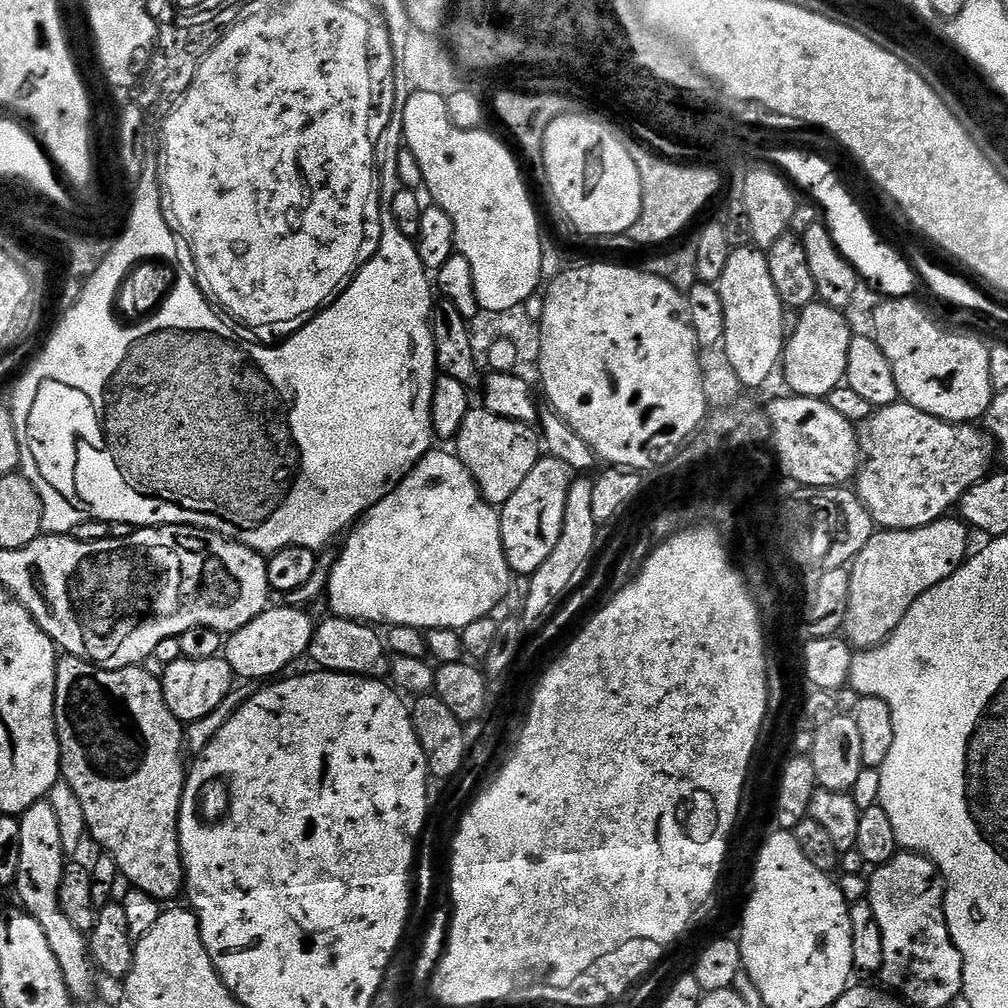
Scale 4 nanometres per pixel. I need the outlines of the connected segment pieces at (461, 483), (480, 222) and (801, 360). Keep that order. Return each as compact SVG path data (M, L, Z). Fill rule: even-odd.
M429 450L420 463L413 468L412 473L401 482L398 487L386 494L382 502L374 505L369 512L365 512L360 517L358 523L347 533L348 541L344 544L344 549L340 552L340 557L333 564L330 564L328 574L328 586L326 589L326 601L332 609L331 615L340 616L343 620L358 620L367 622L373 626L396 625L398 627L414 627L421 630L430 628L454 628L461 629L470 626L470 622L478 622L478 618L493 615L496 607L504 600L504 595L508 592L508 587L514 581L514 573L508 567L506 554L502 546L502 534L500 533L500 513L493 505L485 500L484 495L478 490L470 470L460 461L459 456L448 452L436 452Z
M413 91L406 103L403 143L418 158L426 192L432 195L431 203L450 214L454 222L456 252L465 256L474 270L474 290L485 312L510 313L521 307L542 284L542 258L546 247L540 241L540 220L536 208L528 197L524 176L512 157L512 152L496 136L485 130L459 129L447 114L446 99L438 94Z
M819 302L801 309L800 325L794 336L787 339L782 357L782 375L788 380L792 392L796 396L825 399L834 389L841 387L846 380L848 354L853 335L851 321L843 311Z

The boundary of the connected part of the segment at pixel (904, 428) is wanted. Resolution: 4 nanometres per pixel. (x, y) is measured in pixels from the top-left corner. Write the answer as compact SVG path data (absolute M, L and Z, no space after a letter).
M903 402L886 405L885 408L876 408L872 413L872 417L864 421L862 431L859 433L860 447L862 449L862 463L858 469L858 475L854 480L854 491L856 495L860 497L866 510L872 515L874 524L884 530L905 532L906 530L914 530L915 528L921 528L927 524L932 524L936 520L945 519L945 517L951 513L948 511L950 511L951 508L953 511L953 509L959 505L960 499L964 497L979 480L983 480L985 476L989 475L991 468L988 467L991 466L992 460L994 464L994 445L991 439L989 439L979 427L977 428L978 429L972 424L951 424L945 420L939 420Z

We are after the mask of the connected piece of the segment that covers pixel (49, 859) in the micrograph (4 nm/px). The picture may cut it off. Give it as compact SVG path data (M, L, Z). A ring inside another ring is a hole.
M47 799L39 800L37 804L20 813L18 819L22 826L22 855L18 861L18 878L14 891L20 899L19 907L29 912L34 922L38 922L38 926L42 926L46 933L46 942L50 942L50 950L54 950L54 958L58 960L66 990L71 994L73 1001L91 1001L98 972L88 952L88 937L85 933L74 930L74 926L70 926L66 914L62 914L58 906L58 886L62 886L66 853L62 846L62 834L58 831L58 818L54 815L54 808L48 804Z

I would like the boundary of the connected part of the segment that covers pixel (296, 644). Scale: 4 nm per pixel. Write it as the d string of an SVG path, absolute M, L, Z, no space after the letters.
M269 606L265 608L262 614L258 614L258 618L254 618L254 622L242 626L242 630L231 633L227 637L222 656L232 668L233 677L240 679L241 676L244 680L268 682L287 673L289 671L287 668L300 655L303 657L307 653L312 641L314 620L304 613L307 611L303 607L283 607Z

